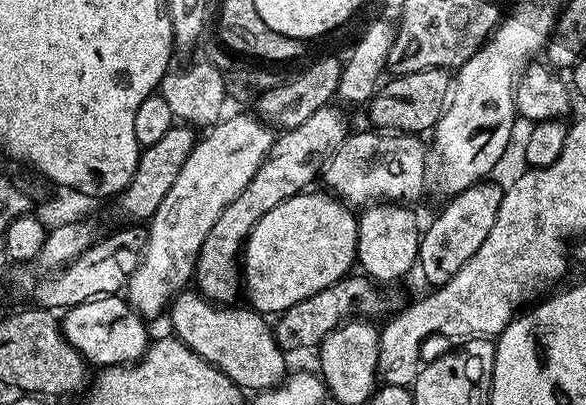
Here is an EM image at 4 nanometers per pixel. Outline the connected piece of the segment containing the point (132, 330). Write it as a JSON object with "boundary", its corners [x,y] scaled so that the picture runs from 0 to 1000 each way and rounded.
{"boundary":[[[200,726],[142,746],[116,763],[109,780],[102,793],[104,817],[119,854],[154,901],[212,904],[229,896],[246,879],[258,847],[258,827],[247,812],[249,793],[220,753],[218,738]]]}

